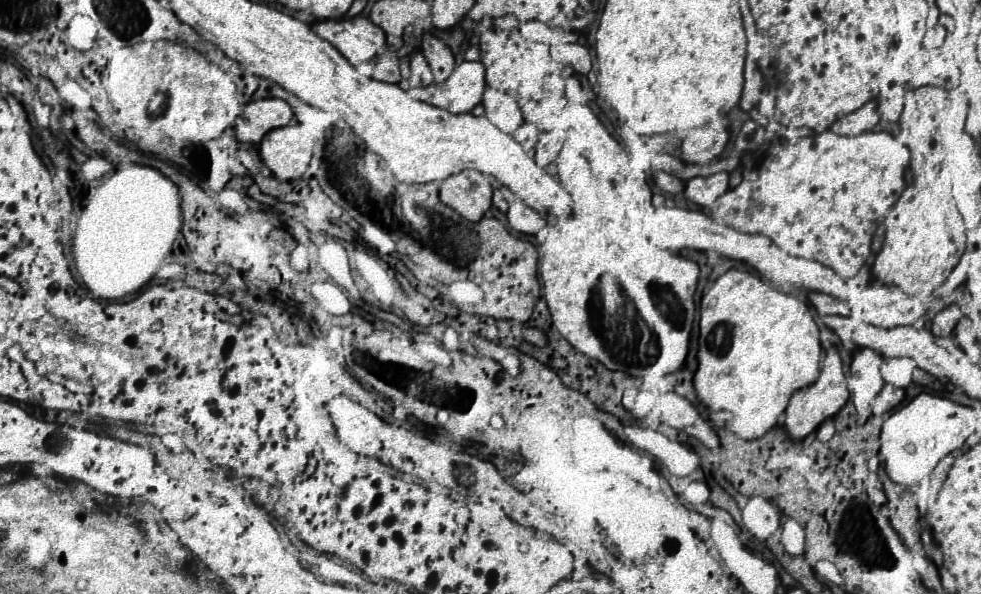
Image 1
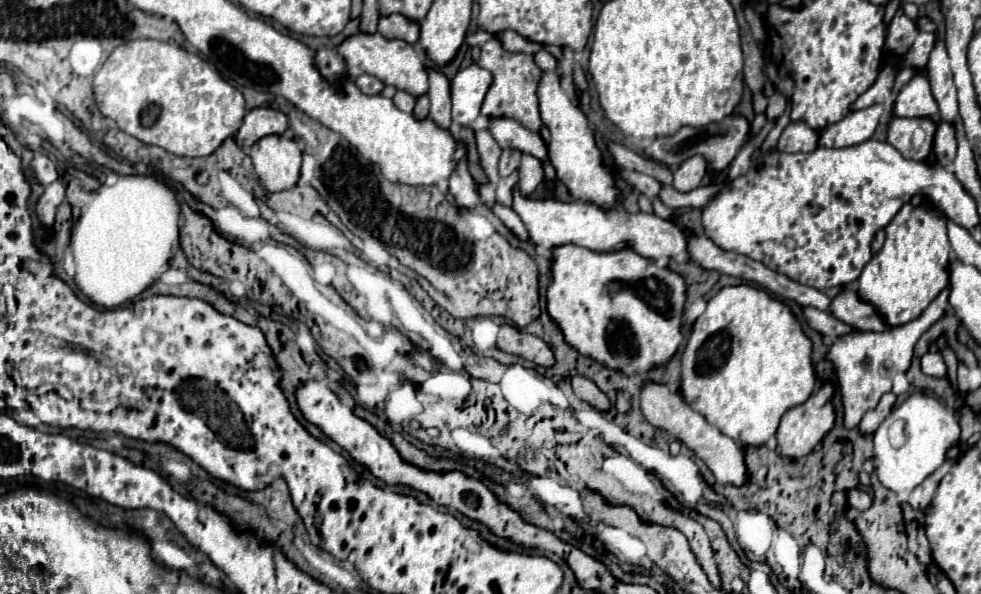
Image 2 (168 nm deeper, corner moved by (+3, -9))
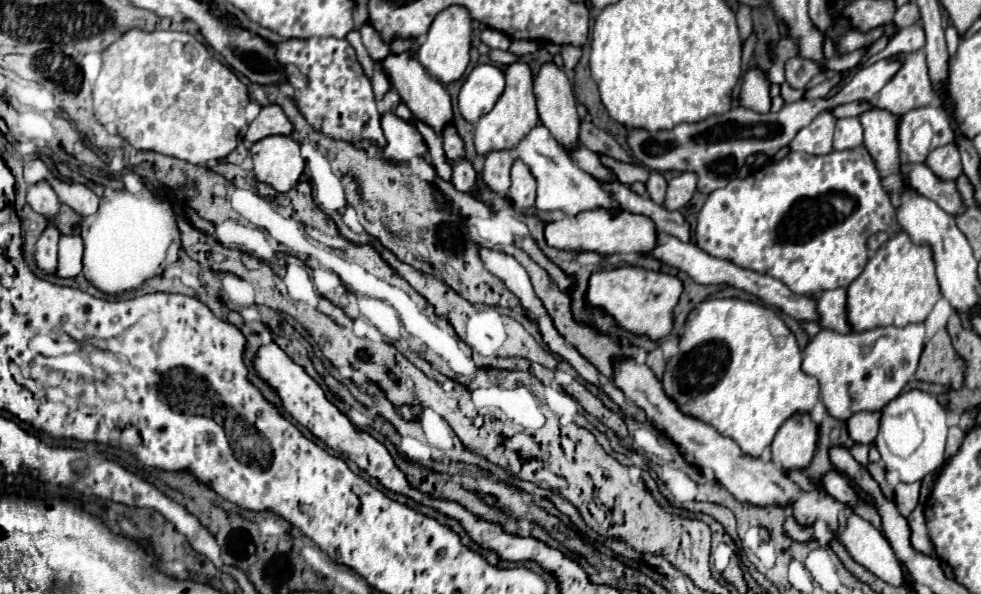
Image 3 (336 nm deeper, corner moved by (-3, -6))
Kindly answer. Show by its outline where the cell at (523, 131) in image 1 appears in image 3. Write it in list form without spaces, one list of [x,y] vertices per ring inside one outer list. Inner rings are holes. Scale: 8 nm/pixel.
[[[506,150],[488,154],[482,170],[482,182],[496,194],[506,194],[510,186],[510,166],[512,158]]]

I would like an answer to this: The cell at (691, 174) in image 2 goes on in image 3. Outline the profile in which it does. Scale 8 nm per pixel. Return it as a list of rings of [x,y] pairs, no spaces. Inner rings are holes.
[[[684,172],[668,182],[668,194],[662,206],[666,210],[680,210],[690,202],[694,192],[696,192],[696,174]]]

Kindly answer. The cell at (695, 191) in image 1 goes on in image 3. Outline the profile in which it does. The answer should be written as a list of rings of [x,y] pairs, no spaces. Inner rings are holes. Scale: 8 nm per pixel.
[[[650,172],[650,178],[646,182],[646,190],[648,190],[648,196],[656,202],[656,204],[662,204],[664,202],[664,196],[666,196],[666,180],[660,172]]]

